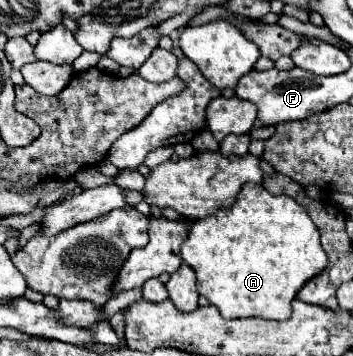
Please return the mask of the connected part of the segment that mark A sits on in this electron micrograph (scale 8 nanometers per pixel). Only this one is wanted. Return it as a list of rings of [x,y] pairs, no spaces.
[[[245,184],[233,206],[219,208],[209,218],[195,220],[181,244],[181,258],[195,270],[199,294],[217,306],[225,318],[259,316],[265,320],[287,320],[291,316],[291,302],[301,286],[327,266],[319,230],[301,204],[289,196],[273,196],[259,184]]]

